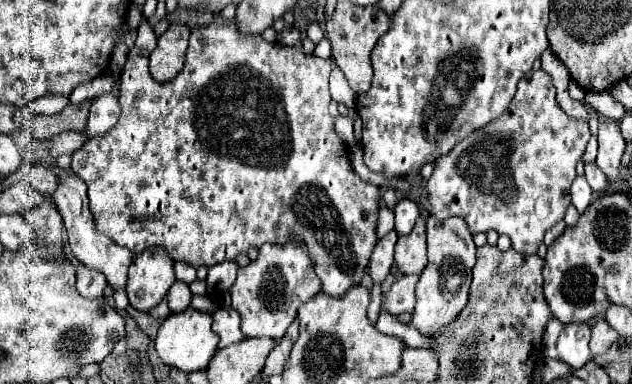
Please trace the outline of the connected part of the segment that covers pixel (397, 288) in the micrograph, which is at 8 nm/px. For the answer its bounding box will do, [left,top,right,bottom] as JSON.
[385,275,419,315]

